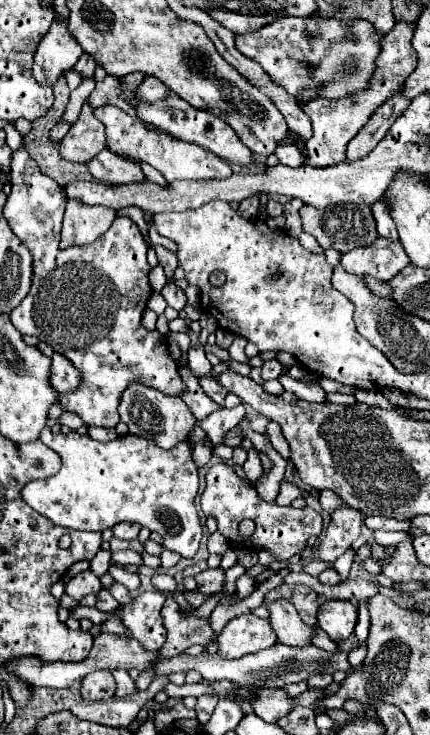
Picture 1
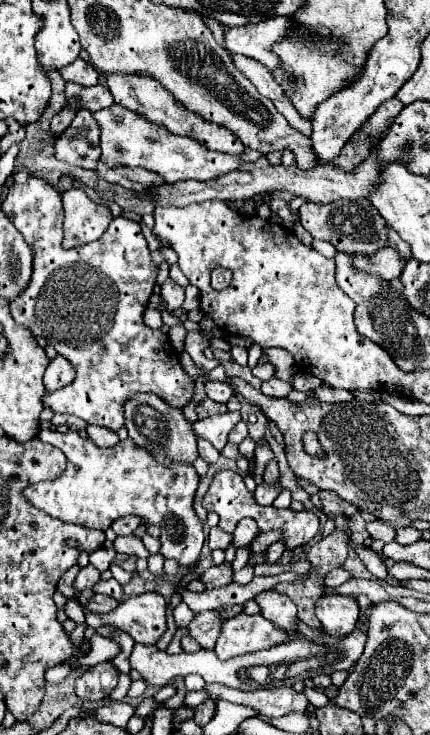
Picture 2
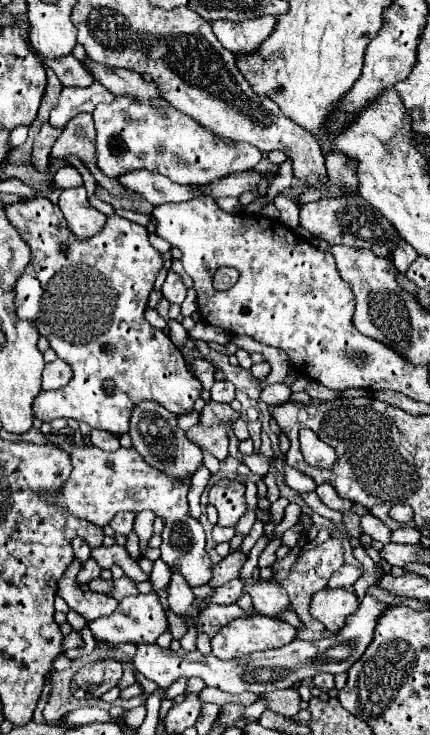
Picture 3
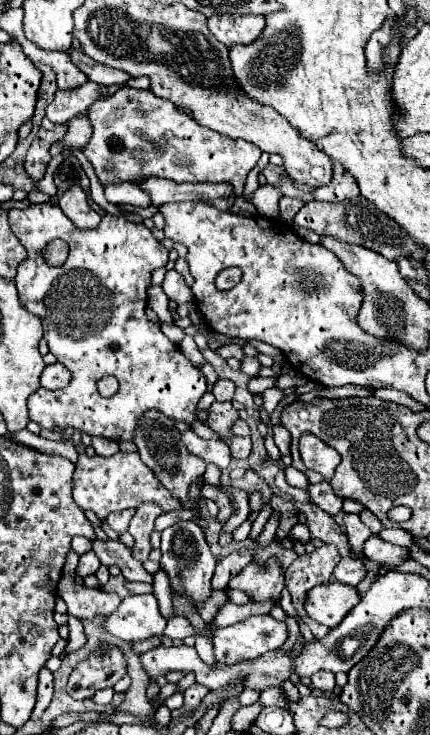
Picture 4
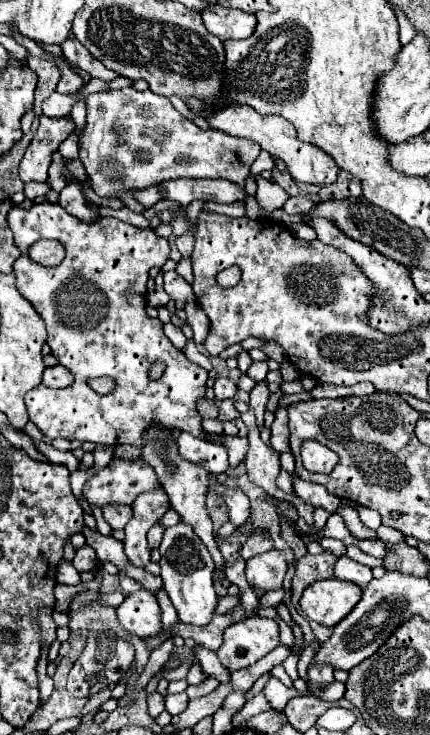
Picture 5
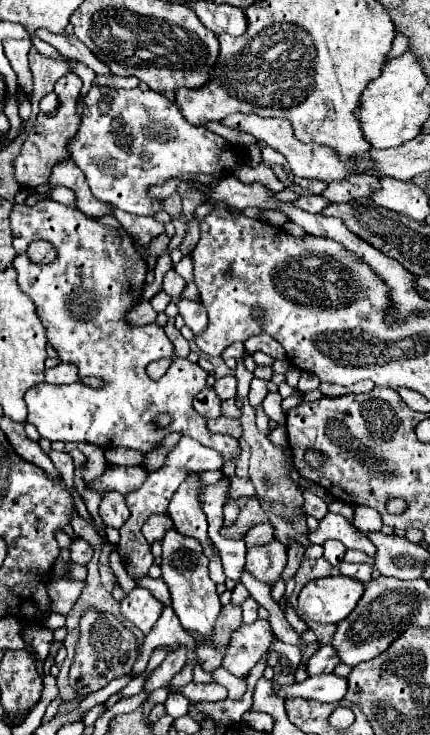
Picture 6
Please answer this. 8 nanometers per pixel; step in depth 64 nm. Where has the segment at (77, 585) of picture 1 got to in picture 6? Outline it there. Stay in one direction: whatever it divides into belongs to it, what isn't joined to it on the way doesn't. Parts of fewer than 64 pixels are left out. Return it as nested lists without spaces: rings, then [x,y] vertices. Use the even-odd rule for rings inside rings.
[[[78,538],[78,540],[72,542],[72,550],[70,550],[72,562],[86,566],[86,564],[92,560],[92,554],[94,554],[94,550],[92,550],[92,546],[90,546],[86,540],[80,540],[80,538]]]

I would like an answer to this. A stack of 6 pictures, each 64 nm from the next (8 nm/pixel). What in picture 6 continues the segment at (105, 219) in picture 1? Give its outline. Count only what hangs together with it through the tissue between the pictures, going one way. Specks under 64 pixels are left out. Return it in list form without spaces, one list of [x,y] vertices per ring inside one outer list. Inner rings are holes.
[[[58,186],[50,192],[50,198],[68,206],[68,208],[76,208],[76,192],[70,190],[70,188],[64,188],[64,186]]]

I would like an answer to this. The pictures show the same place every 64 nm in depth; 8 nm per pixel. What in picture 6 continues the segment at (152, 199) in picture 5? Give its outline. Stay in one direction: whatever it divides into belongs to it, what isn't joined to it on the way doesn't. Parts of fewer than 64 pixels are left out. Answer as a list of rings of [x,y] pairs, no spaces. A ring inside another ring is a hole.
[[[178,176],[178,178],[173,178],[165,184],[163,184],[162,186],[160,185],[151,187],[149,189],[149,194],[155,199],[163,200],[175,193],[177,189],[177,182],[179,182],[182,179],[188,180],[190,178],[191,176]]]

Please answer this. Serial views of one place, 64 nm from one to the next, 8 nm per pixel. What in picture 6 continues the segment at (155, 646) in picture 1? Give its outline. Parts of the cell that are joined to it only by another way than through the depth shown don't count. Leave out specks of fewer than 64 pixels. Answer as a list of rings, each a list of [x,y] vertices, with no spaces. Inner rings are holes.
[[[136,586],[132,592],[124,596],[120,602],[122,616],[132,622],[142,634],[148,634],[162,612],[162,602],[158,602],[148,590]]]

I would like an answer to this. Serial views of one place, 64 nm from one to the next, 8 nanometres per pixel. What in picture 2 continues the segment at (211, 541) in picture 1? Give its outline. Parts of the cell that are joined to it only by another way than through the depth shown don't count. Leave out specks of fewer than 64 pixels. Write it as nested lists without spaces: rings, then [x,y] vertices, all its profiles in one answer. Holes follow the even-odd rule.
[[[210,532],[208,534],[208,546],[210,550],[226,550],[232,542],[232,534],[228,532]]]

